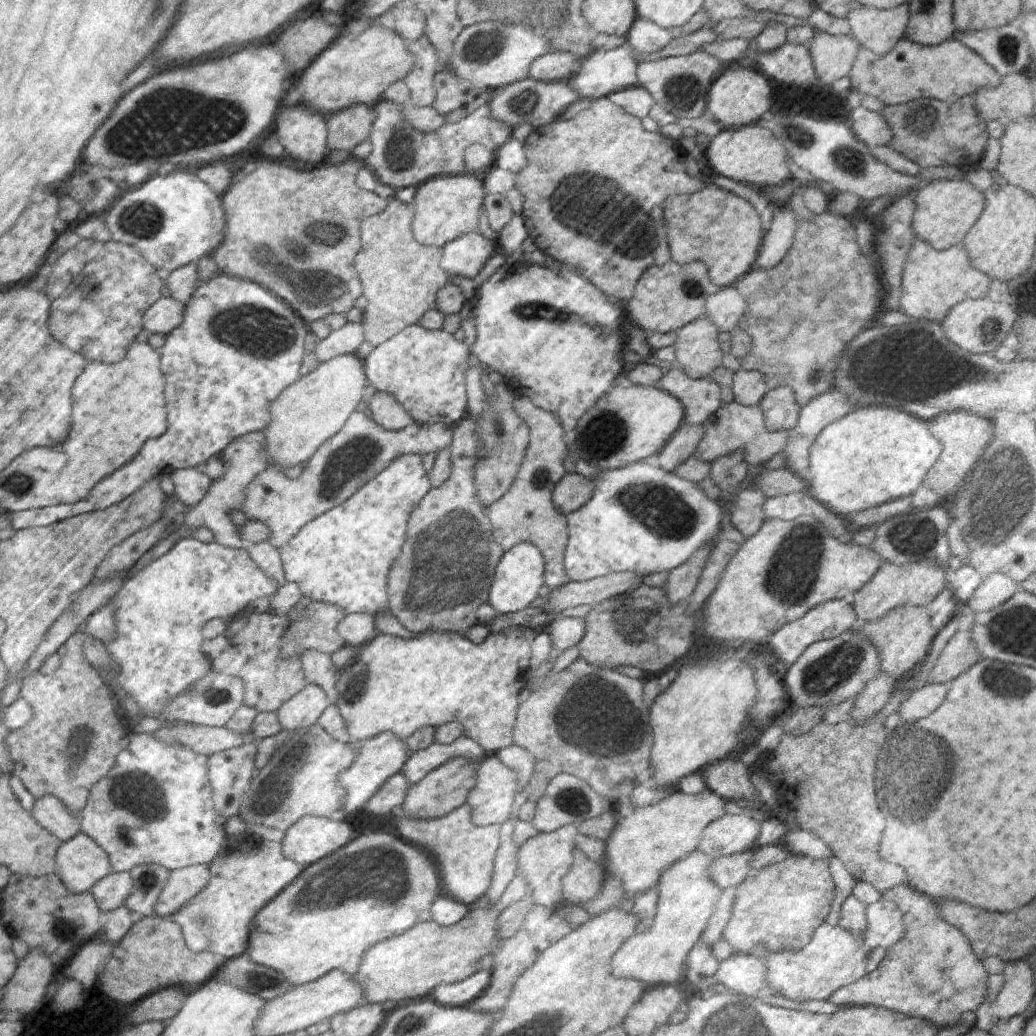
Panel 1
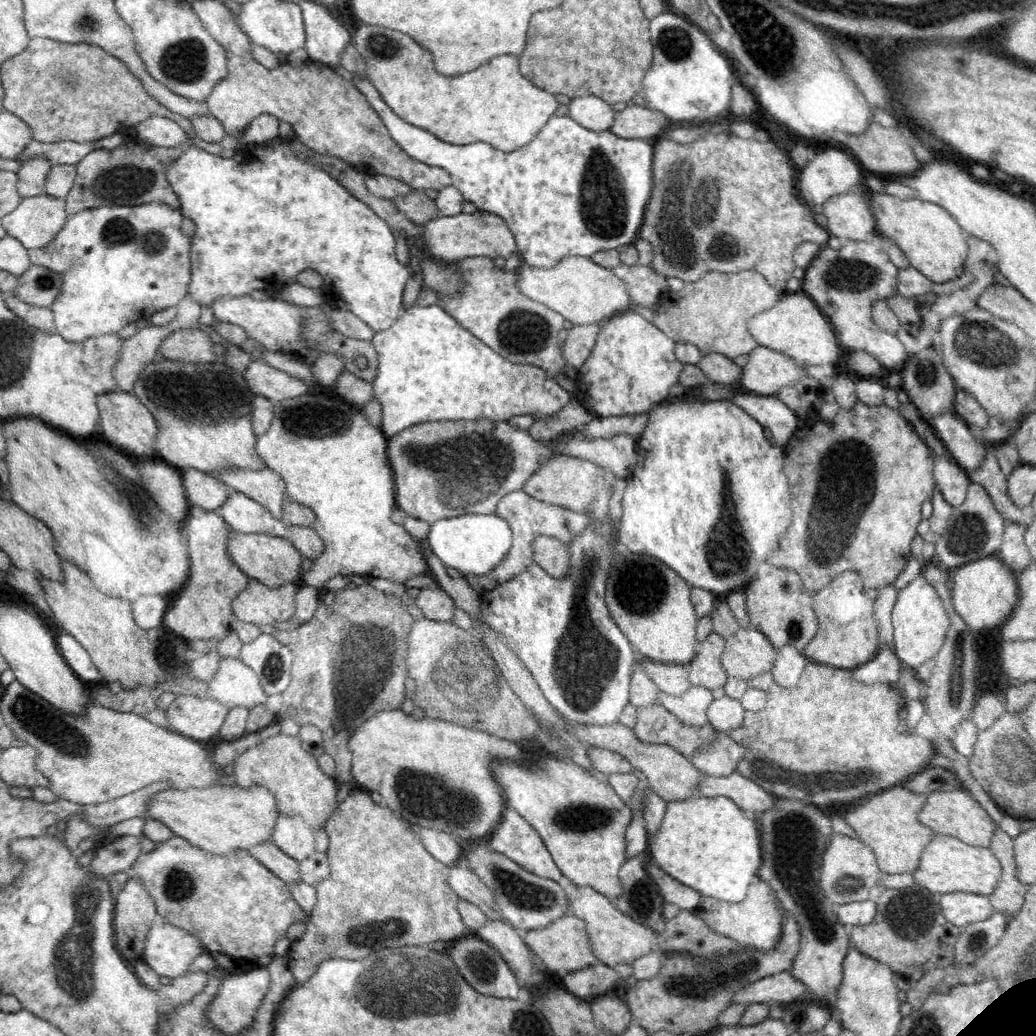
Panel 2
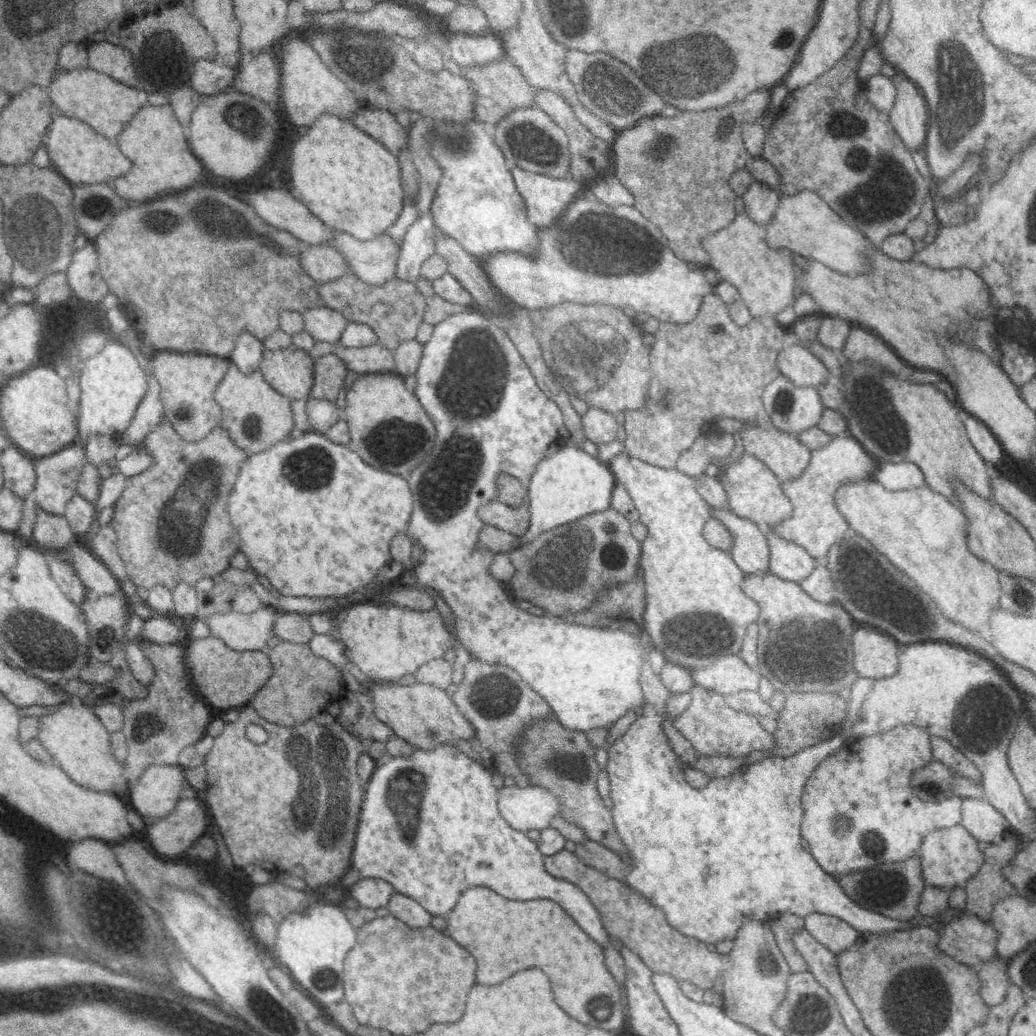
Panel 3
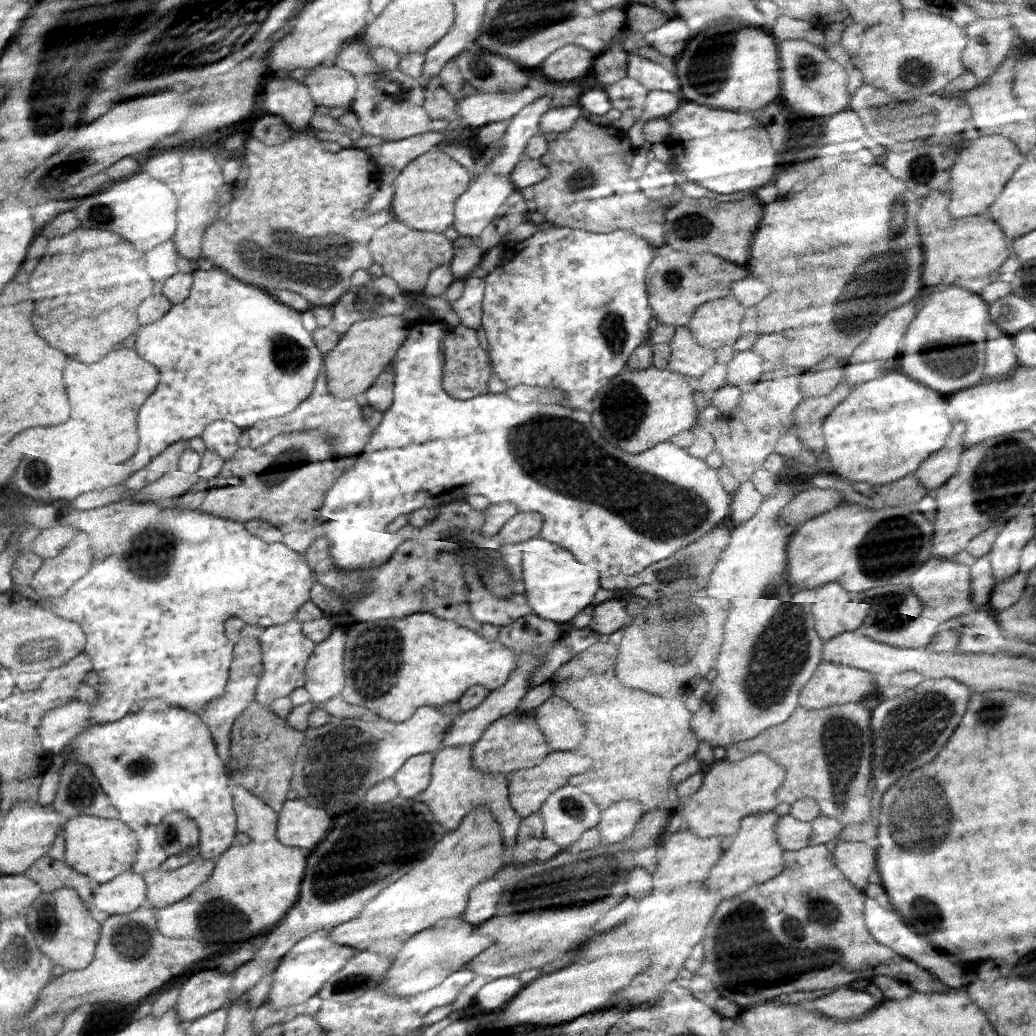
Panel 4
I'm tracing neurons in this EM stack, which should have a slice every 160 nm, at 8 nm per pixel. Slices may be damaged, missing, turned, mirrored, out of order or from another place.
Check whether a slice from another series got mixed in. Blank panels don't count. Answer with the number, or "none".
none

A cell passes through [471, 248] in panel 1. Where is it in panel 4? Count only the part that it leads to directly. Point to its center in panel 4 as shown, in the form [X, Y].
[475, 212]

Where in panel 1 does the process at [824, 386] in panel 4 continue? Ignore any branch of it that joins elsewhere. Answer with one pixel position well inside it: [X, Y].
[780, 408]

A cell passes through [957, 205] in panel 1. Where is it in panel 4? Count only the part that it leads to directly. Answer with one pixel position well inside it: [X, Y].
[983, 168]

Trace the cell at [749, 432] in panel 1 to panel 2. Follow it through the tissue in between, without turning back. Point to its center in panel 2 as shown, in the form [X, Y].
[690, 707]

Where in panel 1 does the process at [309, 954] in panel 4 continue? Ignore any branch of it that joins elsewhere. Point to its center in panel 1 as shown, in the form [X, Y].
[217, 1023]

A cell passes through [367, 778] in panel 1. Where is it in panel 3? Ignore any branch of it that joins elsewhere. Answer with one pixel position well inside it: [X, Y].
[750, 549]

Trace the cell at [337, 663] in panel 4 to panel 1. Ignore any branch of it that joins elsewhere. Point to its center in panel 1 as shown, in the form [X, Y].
[303, 710]

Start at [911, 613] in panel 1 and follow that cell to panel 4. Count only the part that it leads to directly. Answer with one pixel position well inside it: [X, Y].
[944, 587]

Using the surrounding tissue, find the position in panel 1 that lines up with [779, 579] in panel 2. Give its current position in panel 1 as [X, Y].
[652, 285]

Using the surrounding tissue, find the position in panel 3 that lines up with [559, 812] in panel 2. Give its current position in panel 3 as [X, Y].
[509, 237]

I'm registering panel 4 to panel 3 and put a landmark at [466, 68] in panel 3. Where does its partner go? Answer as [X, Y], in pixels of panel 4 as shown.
[956, 578]

